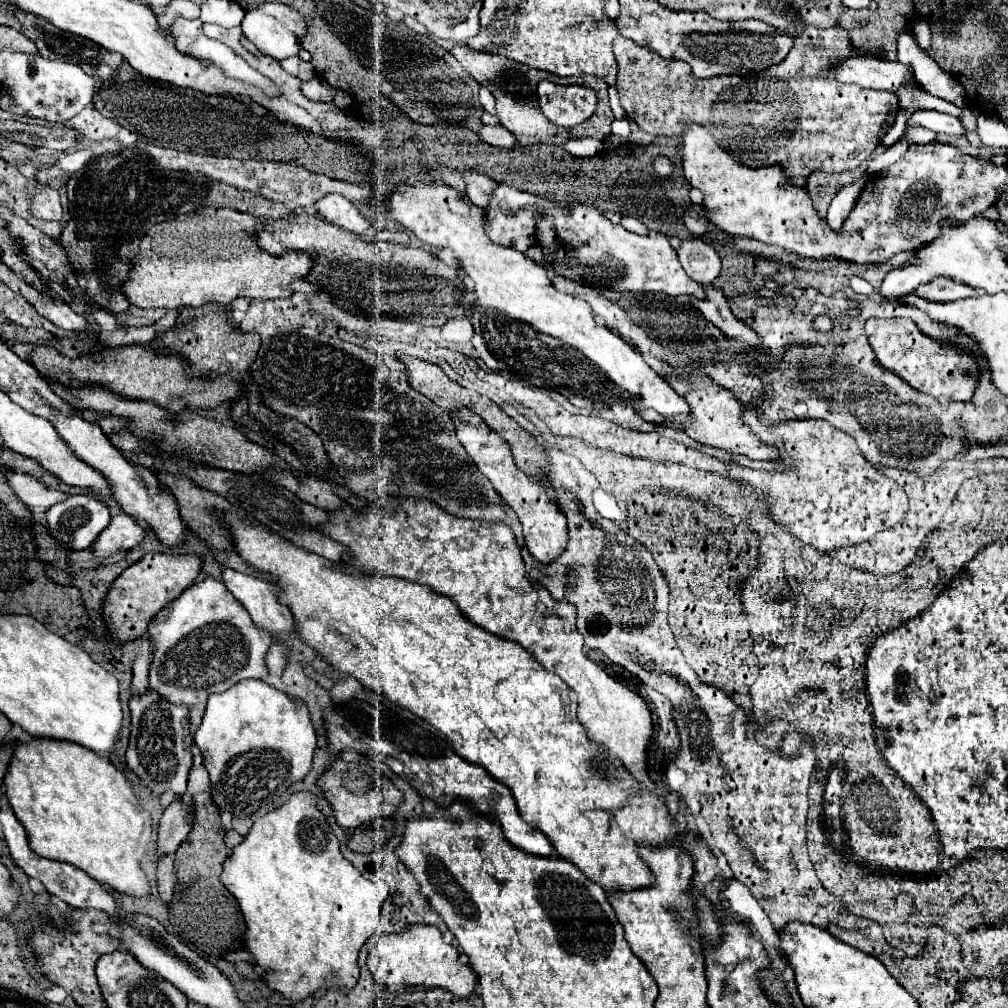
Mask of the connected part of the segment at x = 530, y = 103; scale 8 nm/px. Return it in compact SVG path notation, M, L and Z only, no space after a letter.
M467 45L453 47L451 55L473 75L473 79L479 85L487 85L487 89L495 95L497 117L503 123L503 127L507 127L517 137L519 143L523 143L523 145L561 143L565 139L567 131L559 129L557 125L551 125L551 121L547 121L547 117L543 117L539 103L537 103L537 85L543 79L551 79L549 73L543 73L539 69L511 61L507 57L501 57L501 55L469 49Z

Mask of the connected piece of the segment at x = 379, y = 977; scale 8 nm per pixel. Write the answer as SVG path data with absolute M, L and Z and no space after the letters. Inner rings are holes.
M413 925L403 933L395 935L379 935L373 951L369 953L369 969L377 985L385 991L401 995L413 987L421 989L443 989L453 993L455 997L469 997L477 991L477 975L469 965L459 961L459 951L453 945L447 945L433 925Z

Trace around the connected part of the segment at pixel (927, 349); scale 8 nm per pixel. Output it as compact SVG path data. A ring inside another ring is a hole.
M867 319L865 333L879 363L907 381L913 389L931 397L947 397L953 401L969 401L973 397L979 377L975 355L937 343L935 339L923 335L911 319Z

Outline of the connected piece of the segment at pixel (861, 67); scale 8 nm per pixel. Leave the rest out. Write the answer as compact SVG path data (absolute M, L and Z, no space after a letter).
M849 57L831 67L831 73L841 83L855 83L865 89L895 91L913 73L911 65L899 61L879 61L873 57Z

